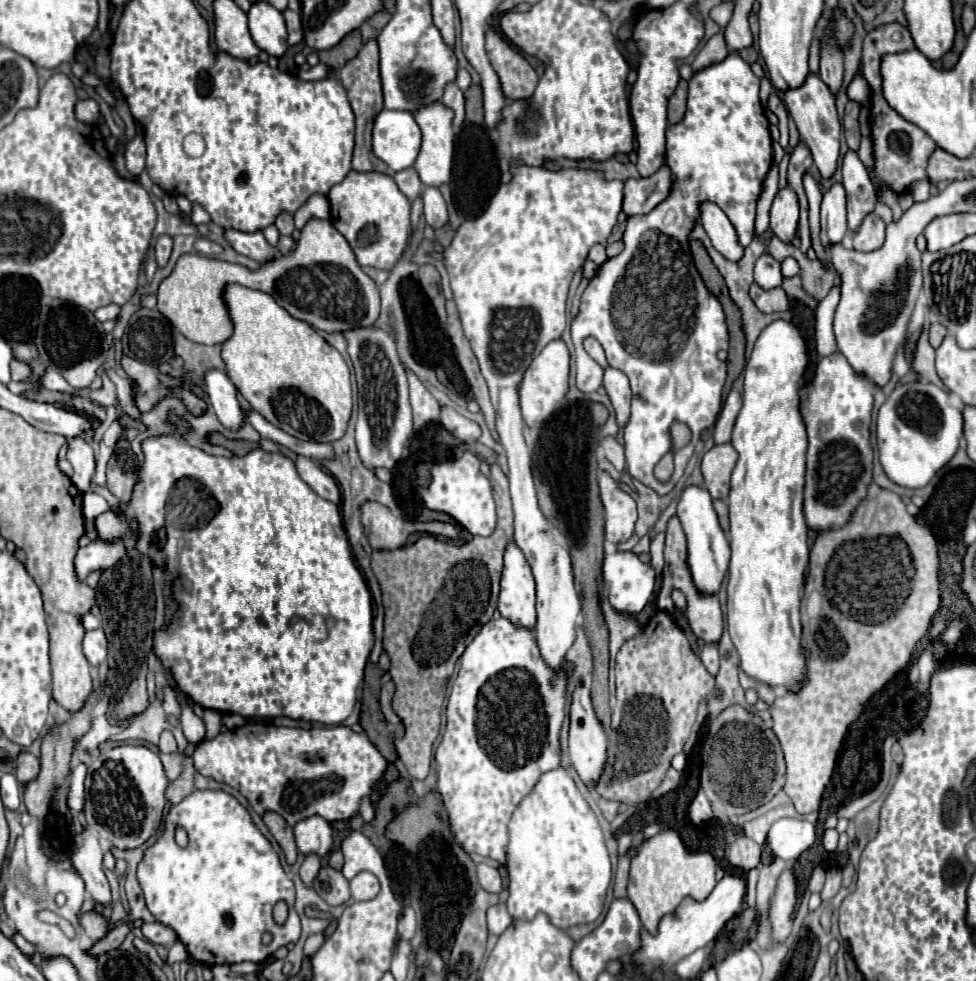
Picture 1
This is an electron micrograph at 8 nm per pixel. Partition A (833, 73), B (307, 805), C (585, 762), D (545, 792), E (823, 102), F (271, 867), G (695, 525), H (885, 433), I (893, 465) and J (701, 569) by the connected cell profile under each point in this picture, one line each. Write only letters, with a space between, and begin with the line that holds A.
A
B
C
D
E
F
G J
H I

